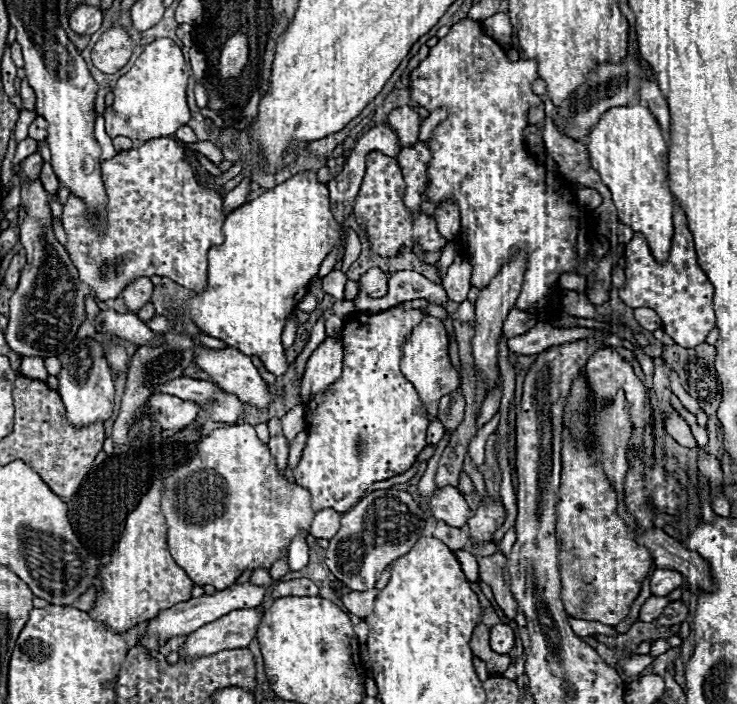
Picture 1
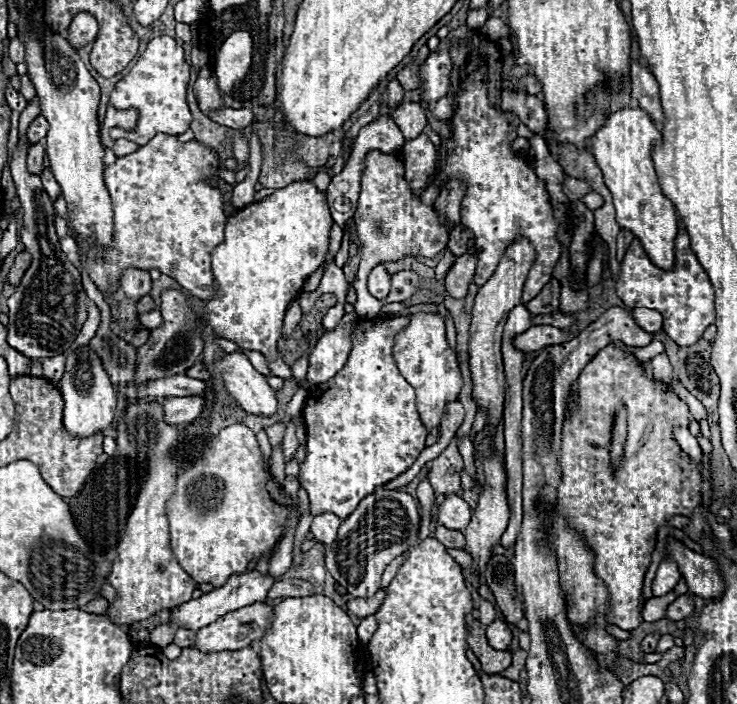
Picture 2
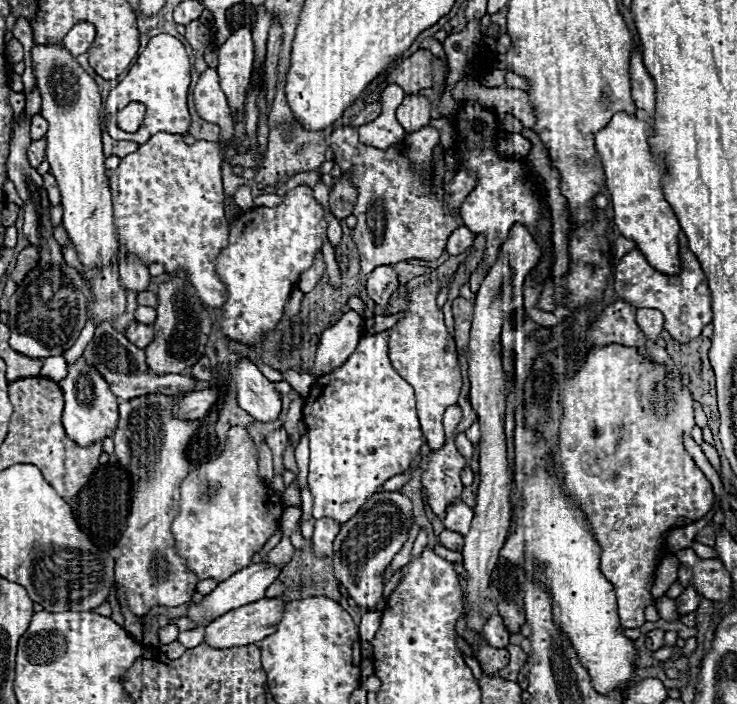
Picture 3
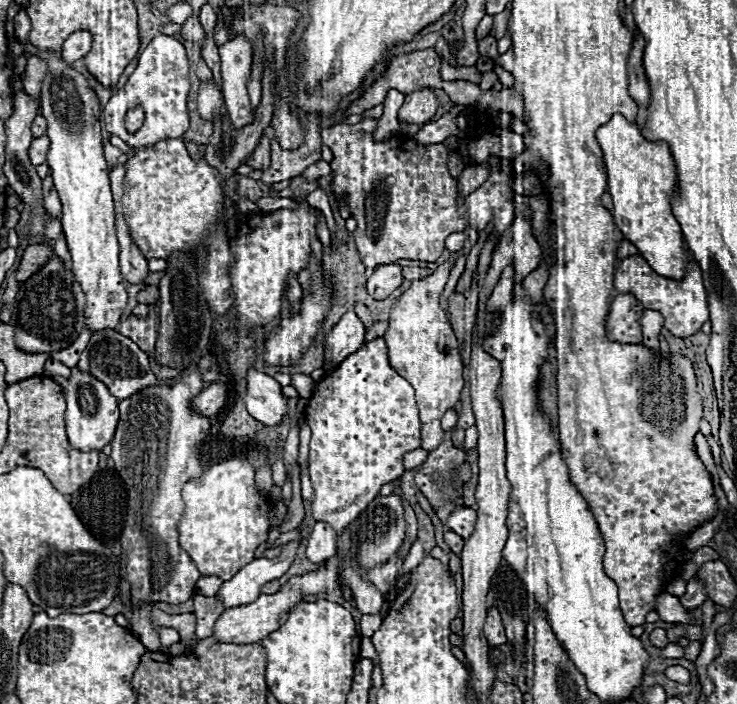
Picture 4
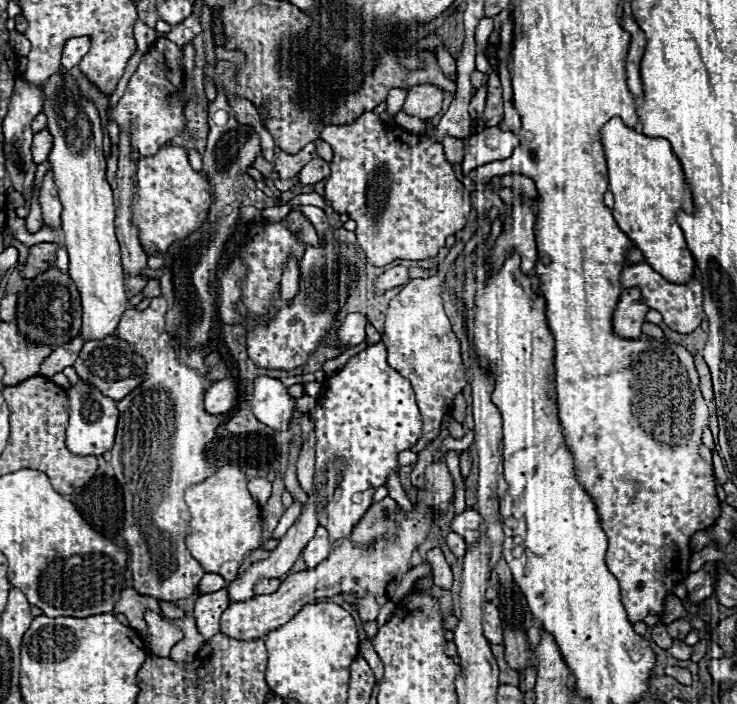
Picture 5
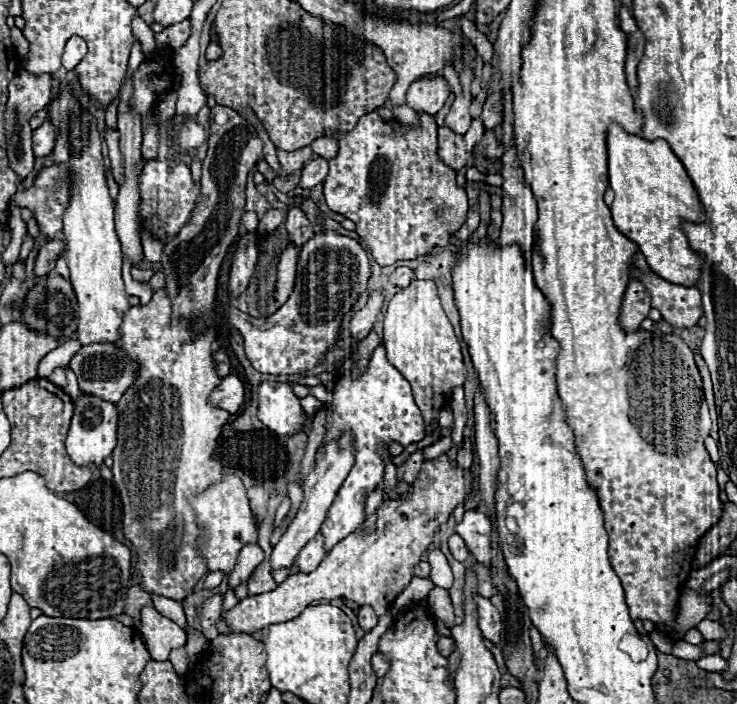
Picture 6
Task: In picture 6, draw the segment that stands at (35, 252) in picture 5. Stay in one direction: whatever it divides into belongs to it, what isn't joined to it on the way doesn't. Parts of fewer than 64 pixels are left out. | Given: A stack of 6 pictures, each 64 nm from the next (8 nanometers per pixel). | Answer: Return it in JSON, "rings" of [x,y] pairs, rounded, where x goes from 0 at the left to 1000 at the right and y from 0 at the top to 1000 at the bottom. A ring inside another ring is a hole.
{"rings":[[[68,341],[68,344],[62,344],[60,349],[54,349],[54,352],[52,352],[52,361],[49,361],[46,389],[49,389],[49,392],[57,392],[57,389],[71,386],[79,361],[84,361],[87,355],[90,355],[90,347],[81,344],[81,341]]]}

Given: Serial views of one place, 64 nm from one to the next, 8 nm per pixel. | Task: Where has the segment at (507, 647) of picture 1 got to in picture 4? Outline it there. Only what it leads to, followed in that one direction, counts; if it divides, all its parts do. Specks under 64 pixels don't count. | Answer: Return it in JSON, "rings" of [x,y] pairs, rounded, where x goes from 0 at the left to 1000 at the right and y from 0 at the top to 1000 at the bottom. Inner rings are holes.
{"rings":[[[673,864],[662,866],[662,878],[657,886],[657,903],[662,906],[665,918],[681,918],[687,915],[687,901],[684,901],[684,889],[678,881],[678,872]]]}

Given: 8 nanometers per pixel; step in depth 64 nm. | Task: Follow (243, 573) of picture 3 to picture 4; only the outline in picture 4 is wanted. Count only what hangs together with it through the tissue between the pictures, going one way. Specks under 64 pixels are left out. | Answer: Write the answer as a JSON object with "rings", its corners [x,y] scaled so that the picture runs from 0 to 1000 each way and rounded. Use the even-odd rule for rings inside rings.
{"rings":[[[393,770],[383,776],[383,787],[372,795],[345,795],[339,801],[334,801],[331,807],[326,807],[323,815],[315,818],[315,824],[304,827],[293,844],[293,849],[304,858],[304,864],[312,861],[331,861],[334,855],[345,855],[355,841],[355,832],[377,824],[380,818],[388,815],[388,810],[393,807],[399,790],[402,790],[402,778],[407,773]]]}

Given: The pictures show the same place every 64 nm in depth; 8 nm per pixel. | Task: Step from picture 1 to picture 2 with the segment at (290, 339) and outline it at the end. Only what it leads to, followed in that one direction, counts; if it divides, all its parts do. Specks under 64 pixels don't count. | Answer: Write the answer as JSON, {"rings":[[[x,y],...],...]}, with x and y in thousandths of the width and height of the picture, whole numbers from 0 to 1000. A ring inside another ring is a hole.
{"rings":[[[399,426],[393,435],[391,435],[391,440],[388,440],[388,452],[385,452],[385,480],[393,480],[396,477],[396,472],[399,472],[399,466],[407,460],[407,455],[410,455],[410,440],[407,440],[407,432],[404,432],[404,426]]]}

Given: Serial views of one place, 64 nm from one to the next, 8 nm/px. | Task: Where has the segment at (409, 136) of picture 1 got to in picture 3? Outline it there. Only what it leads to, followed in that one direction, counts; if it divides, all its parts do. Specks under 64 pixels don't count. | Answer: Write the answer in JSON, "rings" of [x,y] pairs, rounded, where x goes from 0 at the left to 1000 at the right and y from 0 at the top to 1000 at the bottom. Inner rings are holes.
{"rings":[[[551,136],[543,153],[537,156],[537,168],[543,179],[551,185],[551,190],[567,188],[583,173],[583,156],[586,148],[575,136]]]}

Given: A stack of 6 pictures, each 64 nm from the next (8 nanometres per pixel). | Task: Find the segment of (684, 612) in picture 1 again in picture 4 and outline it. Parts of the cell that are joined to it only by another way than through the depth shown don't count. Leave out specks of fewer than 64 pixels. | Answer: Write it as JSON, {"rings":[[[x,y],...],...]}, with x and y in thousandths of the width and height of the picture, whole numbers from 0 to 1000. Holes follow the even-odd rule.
{"rings":[[[939,821],[931,832],[931,844],[923,847],[923,858],[931,864],[931,866],[939,866],[939,864],[947,864],[955,852],[958,852],[958,841],[955,841],[955,832],[953,827],[947,827],[944,821]]]}

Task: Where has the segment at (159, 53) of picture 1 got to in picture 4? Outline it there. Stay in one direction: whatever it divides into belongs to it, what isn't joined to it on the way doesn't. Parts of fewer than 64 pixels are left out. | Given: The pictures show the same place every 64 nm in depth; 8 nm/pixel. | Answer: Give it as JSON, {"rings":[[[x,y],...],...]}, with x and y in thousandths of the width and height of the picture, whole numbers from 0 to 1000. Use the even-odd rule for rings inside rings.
{"rings":[[[212,48],[198,65],[198,71],[187,80],[185,99],[176,105],[174,116],[157,134],[152,134],[152,139],[141,151],[144,185],[166,196],[182,210],[206,207],[209,202],[214,202],[214,196],[247,193],[255,185],[255,156],[252,156],[252,134],[258,128],[255,99],[258,99],[258,88],[252,82],[252,71],[247,60],[242,60],[236,51]],[[182,151],[193,151],[198,159],[198,168],[193,182],[176,190],[168,185],[166,173],[168,173],[168,162]]]}

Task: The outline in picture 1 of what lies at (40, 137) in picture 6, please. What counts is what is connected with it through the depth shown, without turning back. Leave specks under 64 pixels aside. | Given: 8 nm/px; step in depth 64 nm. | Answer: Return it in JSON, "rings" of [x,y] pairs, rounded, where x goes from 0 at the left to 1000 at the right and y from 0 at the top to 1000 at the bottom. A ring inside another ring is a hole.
{"rings":[[[46,216],[46,219],[41,219],[33,230],[30,230],[30,241],[33,241],[33,247],[35,247],[35,253],[38,256],[52,256],[52,250],[54,250],[54,239],[57,239],[57,222],[54,222],[54,216]]]}

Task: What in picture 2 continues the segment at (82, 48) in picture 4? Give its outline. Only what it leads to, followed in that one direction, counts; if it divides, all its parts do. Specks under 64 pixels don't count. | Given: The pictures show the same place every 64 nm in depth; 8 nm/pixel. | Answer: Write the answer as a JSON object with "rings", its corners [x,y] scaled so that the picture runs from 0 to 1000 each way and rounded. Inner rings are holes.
{"rings":[[[109,17],[109,20],[103,20],[103,23],[98,26],[98,34],[95,34],[95,40],[92,40],[92,60],[95,60],[103,71],[109,71],[109,68],[114,68],[122,57],[130,54],[133,40],[136,40],[136,37],[133,37],[133,28],[130,28],[128,20],[122,20],[122,17]]]}

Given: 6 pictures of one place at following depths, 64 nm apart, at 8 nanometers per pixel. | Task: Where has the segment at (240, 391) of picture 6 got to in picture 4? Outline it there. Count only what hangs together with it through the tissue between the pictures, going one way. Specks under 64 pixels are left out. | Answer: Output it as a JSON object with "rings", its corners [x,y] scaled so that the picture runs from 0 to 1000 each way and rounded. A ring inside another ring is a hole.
{"rings":[[[290,543],[261,568],[261,582],[271,591],[290,591],[307,577],[307,565],[309,565],[307,545]]]}

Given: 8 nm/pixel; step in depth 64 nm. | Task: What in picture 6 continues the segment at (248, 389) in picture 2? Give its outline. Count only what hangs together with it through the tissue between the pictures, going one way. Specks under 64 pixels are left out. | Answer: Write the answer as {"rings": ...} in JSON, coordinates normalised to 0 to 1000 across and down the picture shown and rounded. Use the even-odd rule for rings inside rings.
{"rings":[[[355,543],[350,551],[350,594],[374,616],[388,619],[402,616],[421,591],[410,582],[407,565],[396,560],[393,545]]]}

